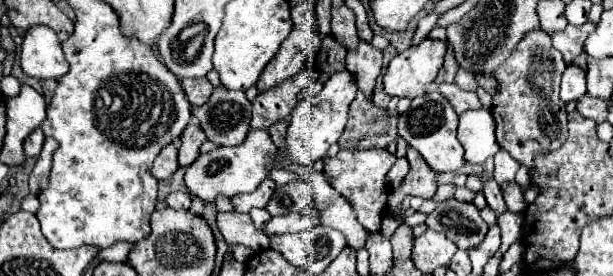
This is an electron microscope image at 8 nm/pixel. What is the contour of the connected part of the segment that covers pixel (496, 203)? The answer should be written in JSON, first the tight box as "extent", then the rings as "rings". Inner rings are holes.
{"extent":[483,180,505,214],"rings":[[[487,180],[485,182],[485,188],[483,188],[483,194],[487,198],[487,204],[489,208],[495,210],[495,214],[503,214],[505,212],[505,202],[503,202],[503,194],[501,194],[501,188],[495,180]]]}

